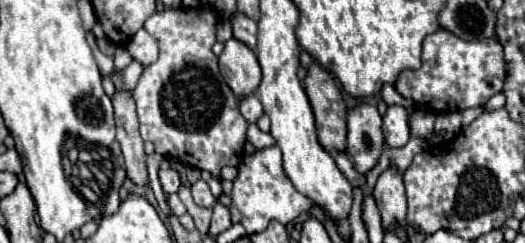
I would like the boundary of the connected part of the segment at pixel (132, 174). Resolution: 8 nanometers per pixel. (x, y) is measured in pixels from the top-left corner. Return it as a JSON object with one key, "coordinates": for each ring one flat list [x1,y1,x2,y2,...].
{"coordinates":[[115,93,113,107,117,123,117,141,125,157,127,177,135,185,149,185,147,153,143,149,143,139,139,135,139,121,131,93]]}

